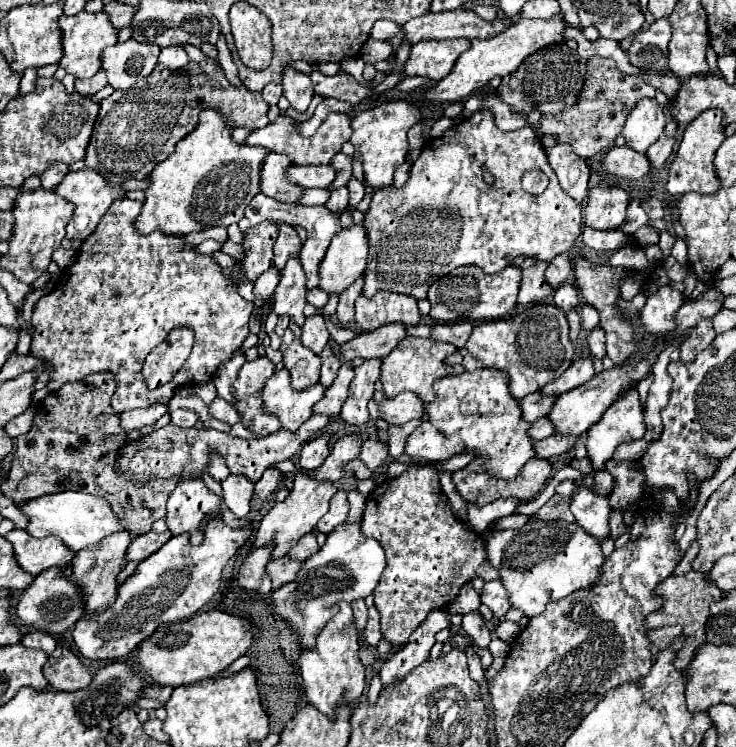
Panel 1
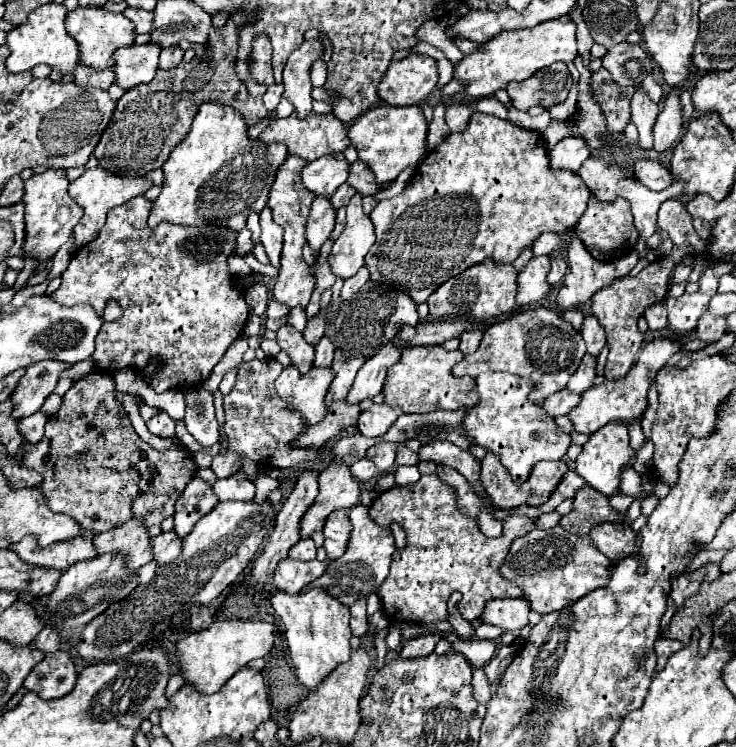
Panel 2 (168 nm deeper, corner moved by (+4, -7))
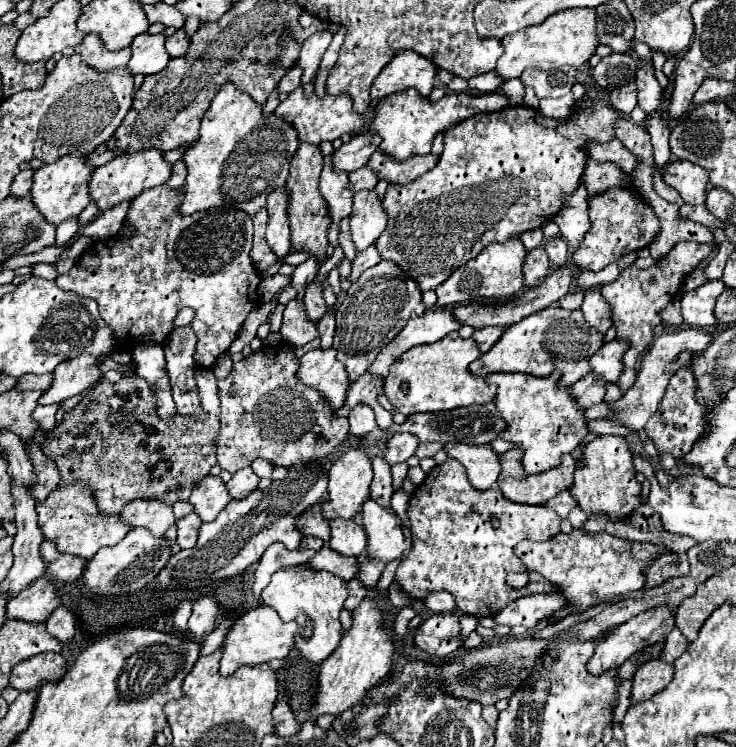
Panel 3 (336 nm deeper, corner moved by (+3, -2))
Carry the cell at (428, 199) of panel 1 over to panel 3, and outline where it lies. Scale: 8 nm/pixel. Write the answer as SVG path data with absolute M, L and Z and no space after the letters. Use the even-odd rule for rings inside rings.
M595 98L589 108L575 104L567 118L549 118L527 106L507 106L501 112L477 114L455 124L443 134L445 148L433 170L407 182L407 186L387 186L383 206L389 214L389 224L375 242L379 254L383 260L391 260L401 266L401 270L411 276L423 292L435 290L459 266L475 258L487 244L505 242L511 236L541 228L545 220L551 220L563 208L563 196L573 194L579 186L583 166L589 158L587 146L611 142L615 138L617 118L619 116L609 102Z

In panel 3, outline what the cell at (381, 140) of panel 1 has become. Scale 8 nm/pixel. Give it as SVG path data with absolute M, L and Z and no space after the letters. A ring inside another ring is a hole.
M415 88L395 92L387 98L383 98L377 104L375 120L371 122L371 130L377 132L383 142L379 150L383 154L389 154L397 158L399 162L415 156L415 154L429 154L433 138L439 132L445 132L447 128L471 118L473 114L487 114L487 112L499 112L509 106L509 100L501 94L483 94L483 96L471 96L471 94L447 94L437 102L431 102L429 98L421 96Z

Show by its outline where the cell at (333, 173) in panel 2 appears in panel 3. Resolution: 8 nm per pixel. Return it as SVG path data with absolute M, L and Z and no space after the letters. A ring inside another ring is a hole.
M363 130L355 136L351 136L349 142L345 142L339 150L333 154L333 166L335 170L359 170L367 164L367 158L379 148L379 134L371 134L371 130Z

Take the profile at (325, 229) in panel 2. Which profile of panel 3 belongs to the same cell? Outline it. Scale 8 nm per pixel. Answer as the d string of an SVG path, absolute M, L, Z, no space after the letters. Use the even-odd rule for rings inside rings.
M325 156L325 168L321 174L321 194L329 206L329 216L333 222L351 214L351 198L353 192L347 190L347 172L337 172L331 166L331 156Z

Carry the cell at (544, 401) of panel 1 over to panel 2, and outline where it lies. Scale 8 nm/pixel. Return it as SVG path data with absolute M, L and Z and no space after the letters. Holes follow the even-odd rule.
M566 389L550 395L548 399L542 401L542 409L546 411L546 415L550 417L558 417L558 415L566 415L574 405L578 405L580 401L580 395L574 395L574 393L568 393Z

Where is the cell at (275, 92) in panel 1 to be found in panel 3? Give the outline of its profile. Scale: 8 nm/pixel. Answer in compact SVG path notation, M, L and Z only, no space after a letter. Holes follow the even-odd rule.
M293 66L289 72L287 72L287 76L277 84L277 88L279 88L279 92L293 92L299 84L301 84L301 74L303 74L303 70L299 70L299 66Z

